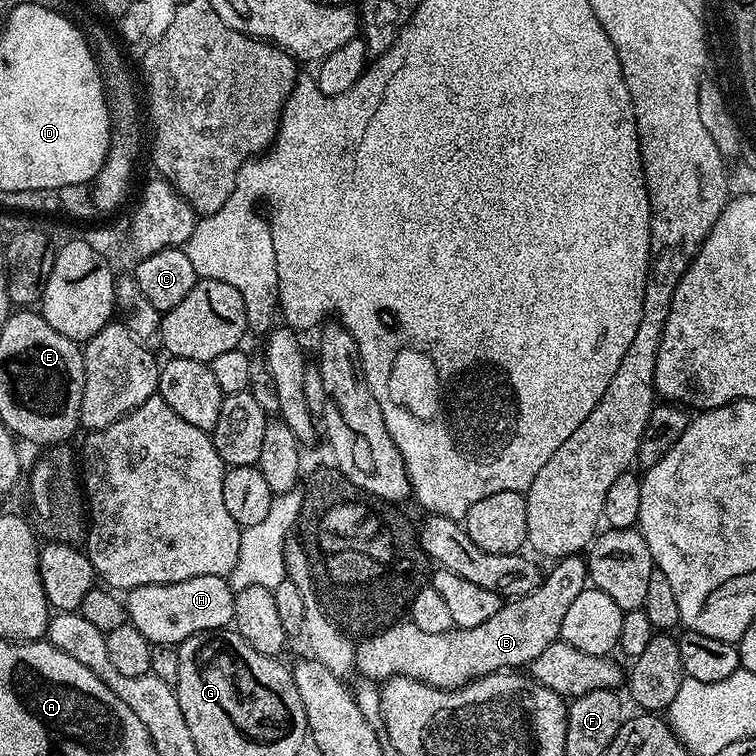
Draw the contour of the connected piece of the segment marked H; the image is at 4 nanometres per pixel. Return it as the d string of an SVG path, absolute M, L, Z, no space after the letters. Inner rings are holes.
M222 576L186 578L186 582L129 588L126 592L127 623L142 630L144 637L153 646L157 644L179 646L186 638L199 632L227 629L232 624L235 597L236 592Z

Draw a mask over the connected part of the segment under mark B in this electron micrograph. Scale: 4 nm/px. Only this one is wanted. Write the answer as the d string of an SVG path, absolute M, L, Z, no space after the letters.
M583 555L565 556L557 564L560 565L549 576L547 573L542 583L528 596L501 603L498 614L486 618L482 626L456 628L446 634L425 634L410 622L397 622L383 632L361 639L356 644L356 672L375 682L389 680L391 676L412 676L435 688L460 688L492 672L520 670L523 669L523 664L524 667L531 665L532 660L538 658L542 650L546 650L546 646L560 639L562 618L566 618L566 610L570 610L570 602L574 602L574 598L578 598L578 594L582 594L582 590L589 583L588 566Z

